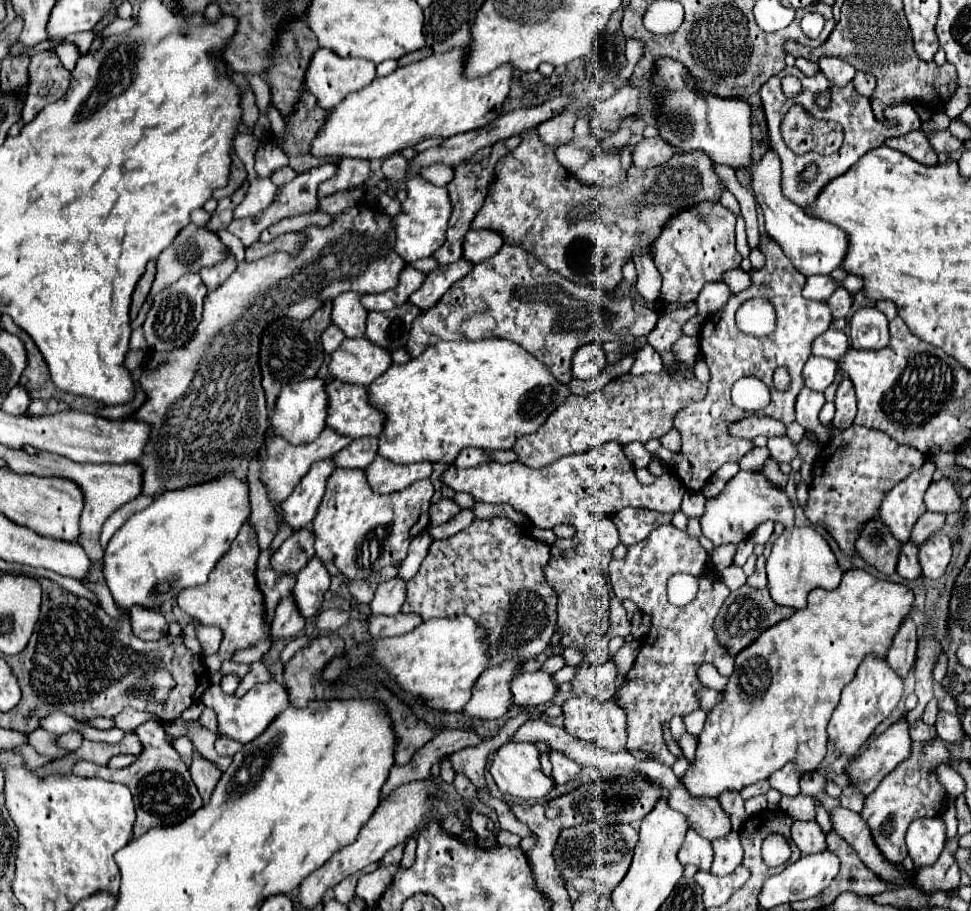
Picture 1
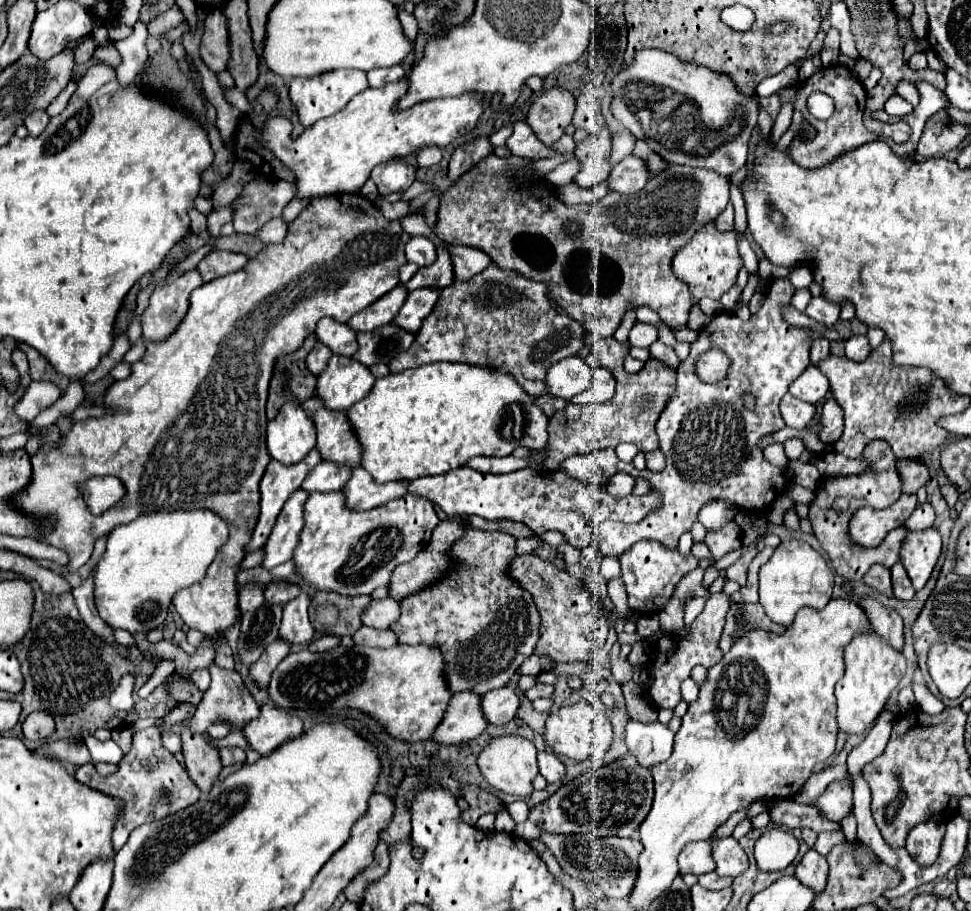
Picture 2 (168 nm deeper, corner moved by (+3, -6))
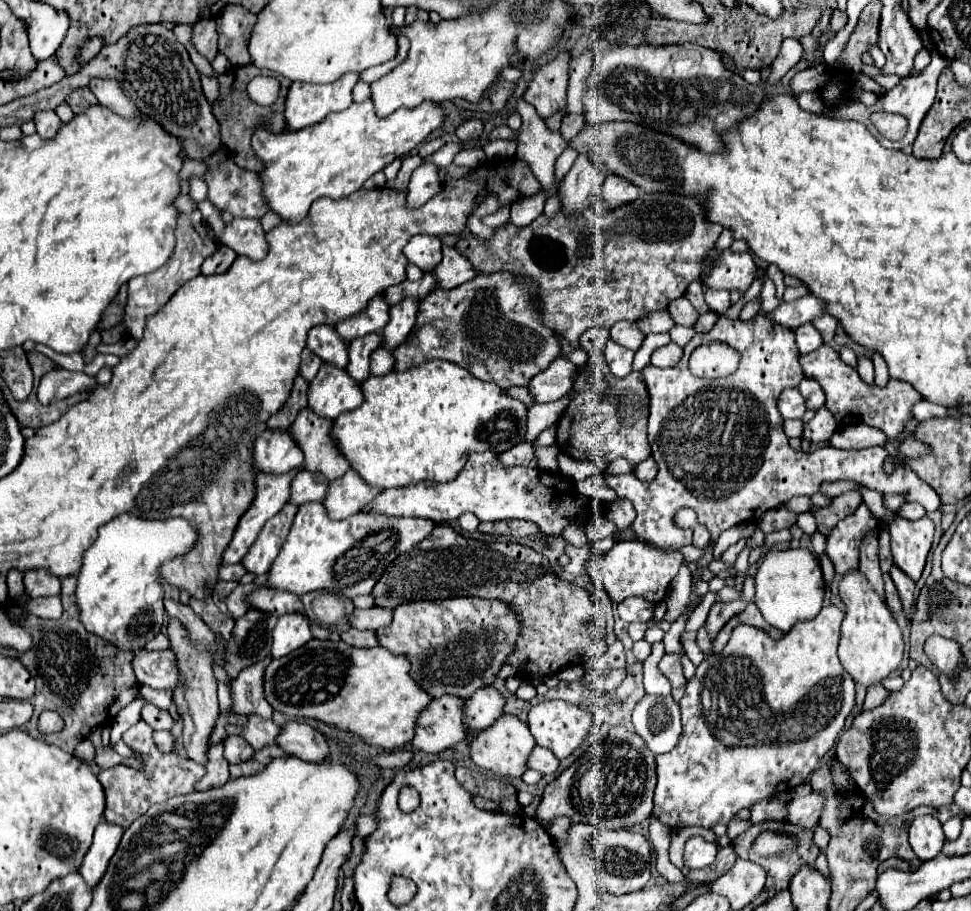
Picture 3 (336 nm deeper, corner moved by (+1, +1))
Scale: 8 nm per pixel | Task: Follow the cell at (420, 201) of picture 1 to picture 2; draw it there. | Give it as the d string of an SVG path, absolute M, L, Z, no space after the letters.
M412 236L406 244L406 260L418 266L428 266L436 260L436 246L426 236Z

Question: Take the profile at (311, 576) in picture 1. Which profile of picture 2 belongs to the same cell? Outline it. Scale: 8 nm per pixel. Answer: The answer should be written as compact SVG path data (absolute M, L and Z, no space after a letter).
M300 594L292 602L284 606L282 626L280 626L280 638L290 644L308 644L314 634L314 626L310 622L310 602L312 598L308 594Z

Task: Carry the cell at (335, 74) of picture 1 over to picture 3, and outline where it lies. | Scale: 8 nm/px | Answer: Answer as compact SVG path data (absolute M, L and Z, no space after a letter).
M350 73L328 85L292 83L284 109L288 131L316 125L326 115L348 109L352 105L352 87L356 81L358 75Z

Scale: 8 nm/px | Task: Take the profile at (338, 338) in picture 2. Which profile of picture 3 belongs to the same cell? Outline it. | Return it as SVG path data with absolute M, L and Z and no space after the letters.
M318 325L318 327L310 329L306 347L314 355L318 355L322 359L322 363L334 365L338 369L346 369L348 345L342 343L342 339L338 339L338 333L334 331L334 327Z

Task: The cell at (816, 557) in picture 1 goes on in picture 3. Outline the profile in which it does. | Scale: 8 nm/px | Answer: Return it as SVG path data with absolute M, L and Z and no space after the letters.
M788 549L768 553L754 577L756 595L754 603L760 609L764 621L782 633L788 633L800 621L812 621L822 609L824 579L816 557L808 549Z

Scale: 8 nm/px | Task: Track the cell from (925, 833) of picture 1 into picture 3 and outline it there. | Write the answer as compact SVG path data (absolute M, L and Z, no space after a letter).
M916 817L910 825L910 845L922 861L934 859L944 845L944 831L936 817Z

